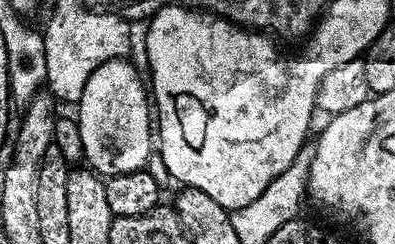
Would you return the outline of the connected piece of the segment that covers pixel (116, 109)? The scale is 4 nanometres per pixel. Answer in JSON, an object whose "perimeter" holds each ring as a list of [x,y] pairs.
{"perimeter":[[[120,58],[100,65],[100,69],[88,77],[88,85],[84,85],[84,93],[77,101],[77,106],[82,107],[78,128],[80,141],[84,145],[84,159],[102,177],[141,171],[149,164],[146,162],[150,159],[150,143],[152,147],[152,103],[143,76],[141,79],[137,69],[126,62],[130,61]]]}

